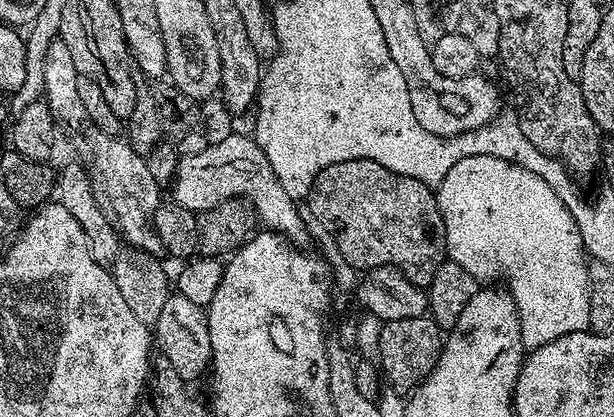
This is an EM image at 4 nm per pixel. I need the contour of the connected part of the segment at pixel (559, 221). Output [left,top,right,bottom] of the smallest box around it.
[438,155,590,351]

